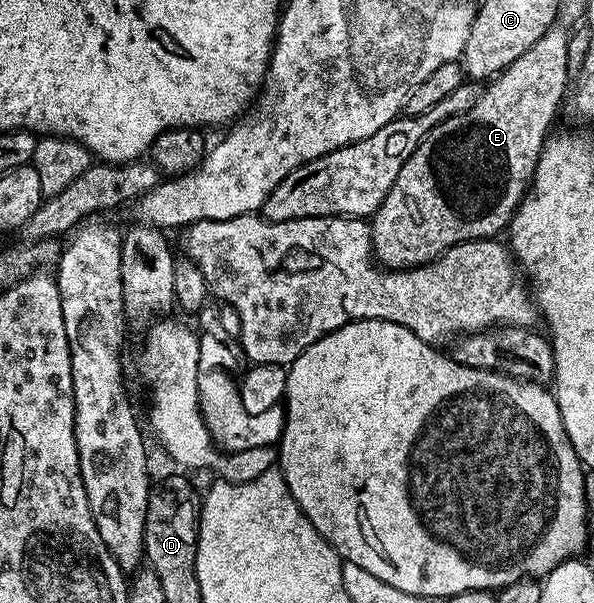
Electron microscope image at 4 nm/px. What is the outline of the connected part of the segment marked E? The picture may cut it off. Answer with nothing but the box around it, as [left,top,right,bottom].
[369,24,572,270]

